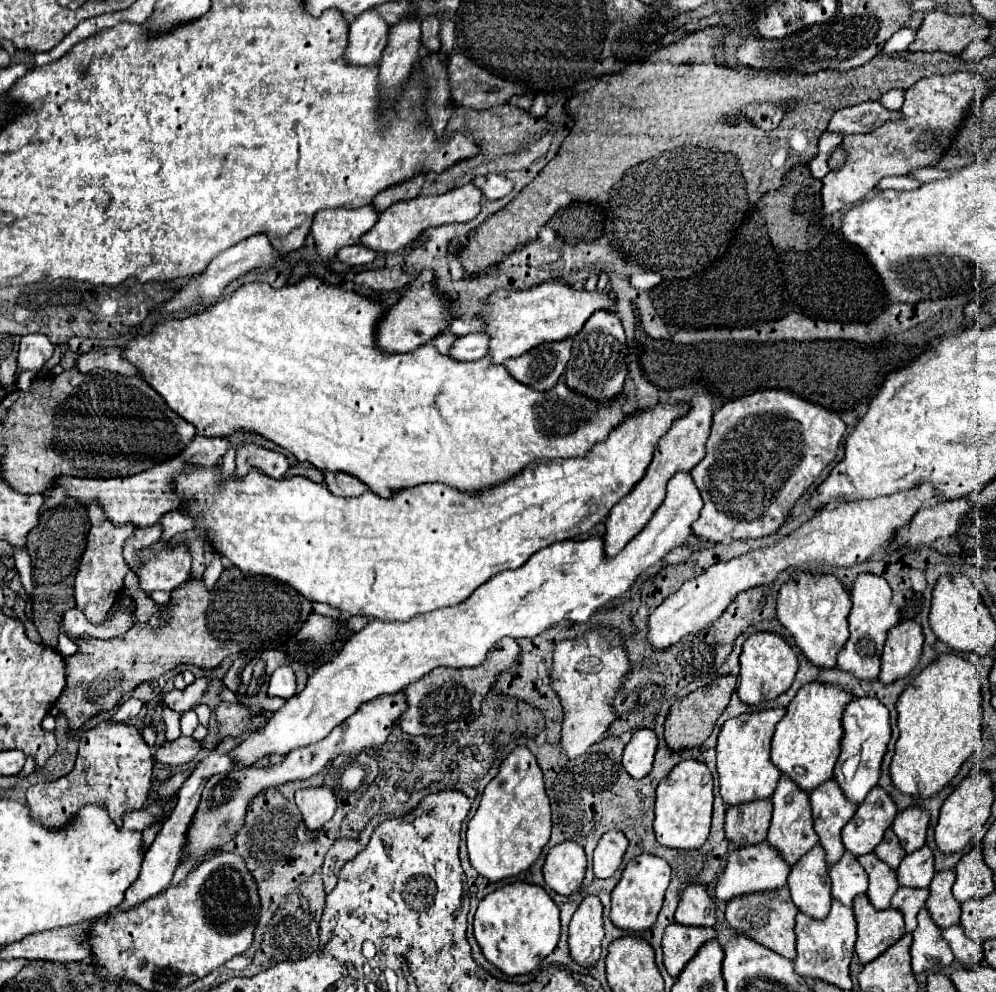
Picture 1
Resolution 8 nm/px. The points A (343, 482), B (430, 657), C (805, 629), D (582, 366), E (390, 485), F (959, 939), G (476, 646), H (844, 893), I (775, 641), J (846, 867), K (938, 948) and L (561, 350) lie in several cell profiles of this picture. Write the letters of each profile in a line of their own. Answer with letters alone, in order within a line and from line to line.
A
B G
C
D
E
F
H J
I
K
L

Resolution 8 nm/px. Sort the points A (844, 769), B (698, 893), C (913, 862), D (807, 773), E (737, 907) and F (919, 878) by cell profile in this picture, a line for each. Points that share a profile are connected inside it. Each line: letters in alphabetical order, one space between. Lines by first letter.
A
B
C F
D
E

